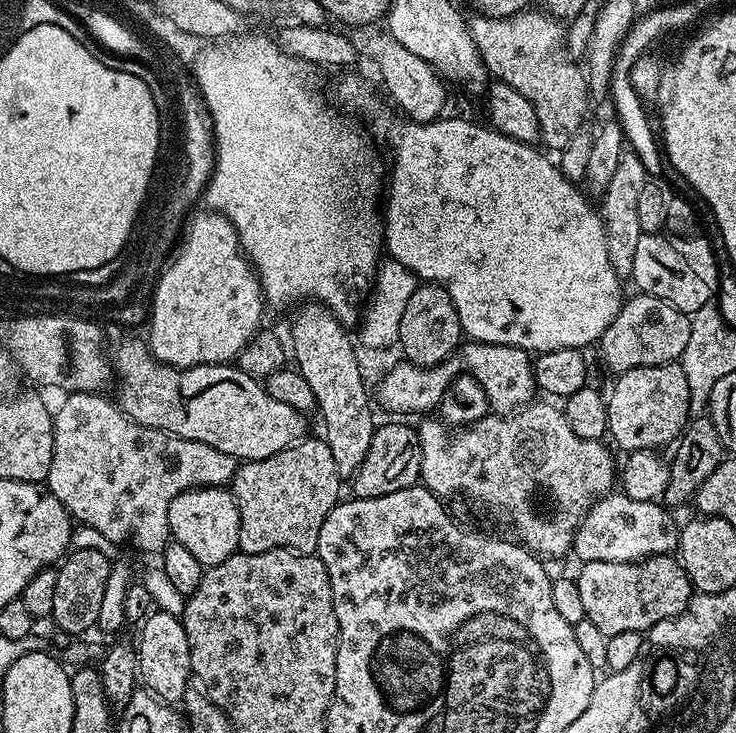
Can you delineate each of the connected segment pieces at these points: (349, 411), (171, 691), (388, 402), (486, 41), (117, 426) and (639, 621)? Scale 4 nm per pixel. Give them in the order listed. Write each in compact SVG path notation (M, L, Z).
M300 306L292 314L290 352L296 355L295 367L302 378L310 382L310 390L314 390L316 408L324 419L322 439L330 446L330 454L334 454L334 466L338 466L341 477L351 478L362 466L362 458L366 458L370 438L374 438L374 430L378 426L377 421L372 421L372 408L368 405L370 388L364 385L356 352L344 333L347 332L345 325L330 309Z
M152 610L144 617L138 629L139 683L157 700L163 700L169 706L179 705L193 679L190 642L186 638L183 619L169 612Z
M475 342L461 343L458 348L458 355L453 354L447 360L442 361L432 367L424 367L422 365L411 364L409 362L401 362L396 364L384 377L380 380L380 385L374 388L374 396L380 399L380 404L388 412L424 412L420 414L428 414L428 412L439 405L440 399L444 397L444 392L450 386L450 382L455 376L465 372L482 386L482 390L486 390L486 398L488 399L489 409L496 414L507 414L515 412L524 407L526 404L533 403L534 397L537 395L538 389L536 379L532 373L533 361L530 359L529 353L523 352L521 348L514 346L498 346L497 344L478 344Z
M525 10L512 16L485 16L476 14L468 20L468 29L482 54L484 64L488 68L489 77L499 78L508 84L522 98L530 98L534 106L534 114L538 114L540 140L548 143L553 150L565 148L570 138L585 127L584 119L588 116L588 77L585 69L580 68L569 58L566 49L566 28L557 17L548 15L543 10Z
M70 392L63 397L65 400L61 402L60 409L55 409L52 422L54 458L50 462L50 474L46 481L46 487L48 491L54 494L54 498L58 498L58 502L62 502L62 506L66 506L66 510L70 513L73 521L90 525L94 530L98 530L98 534L110 538L110 542L114 542L118 546L124 546L127 540L132 540L133 546L141 548L144 552L163 553L164 545L169 543L170 540L168 530L170 502L174 502L174 498L178 498L178 494L182 494L191 488L219 488L227 485L232 477L236 475L238 462L230 454L222 454L222 450L214 450L214 446L206 446L206 442L194 442L186 438L171 436L168 432L159 432L150 426L142 426L120 411L113 401L111 404L106 397L107 395L94 392Z
M675 555L648 556L645 560L634 562L590 562L583 561L579 565L580 573L575 573L574 579L582 597L582 606L586 609L585 620L594 622L602 634L612 637L627 631L647 633L649 628L658 622L666 622L666 618L674 618L686 610L692 601L694 589L688 580L686 570L680 565Z

